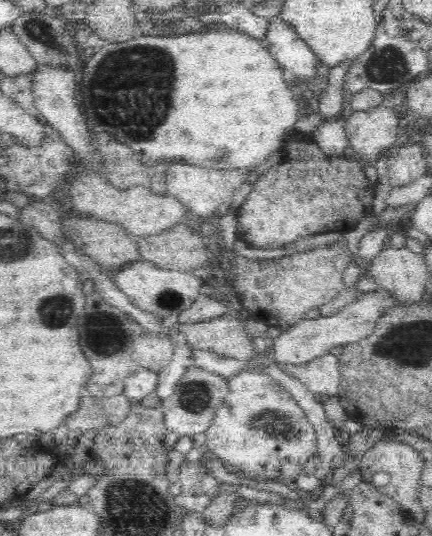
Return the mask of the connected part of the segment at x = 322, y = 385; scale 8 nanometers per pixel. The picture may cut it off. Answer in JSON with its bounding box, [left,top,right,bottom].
[283,352,341,396]

